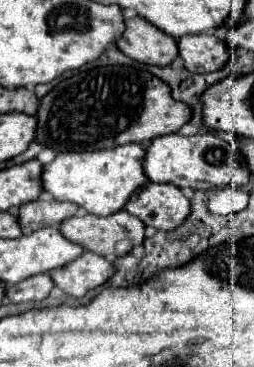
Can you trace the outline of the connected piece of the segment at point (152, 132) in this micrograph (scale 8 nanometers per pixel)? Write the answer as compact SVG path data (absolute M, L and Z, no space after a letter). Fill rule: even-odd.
M101 59L87 63L73 77L63 79L39 105L37 141L57 151L109 149L125 143L147 145L155 137L177 133L193 109L171 97L171 87L145 69L109 65Z

